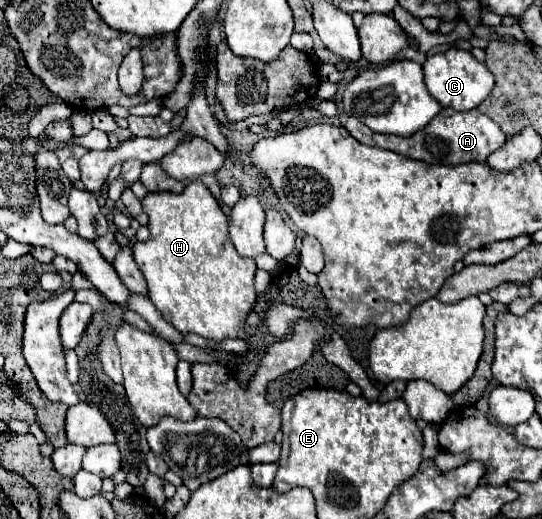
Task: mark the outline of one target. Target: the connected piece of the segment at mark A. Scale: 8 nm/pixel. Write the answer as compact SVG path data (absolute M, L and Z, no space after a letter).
M442 108L440 116L436 116L422 132L416 132L410 138L400 136L388 136L388 134L376 134L368 126L360 124L354 116L340 114L342 126L362 144L376 146L384 150L392 150L396 154L402 154L406 158L422 160L428 164L444 164L444 166L456 166L466 162L486 162L486 158L502 148L506 144L506 134L482 112L468 110L468 112L456 112L452 108Z

